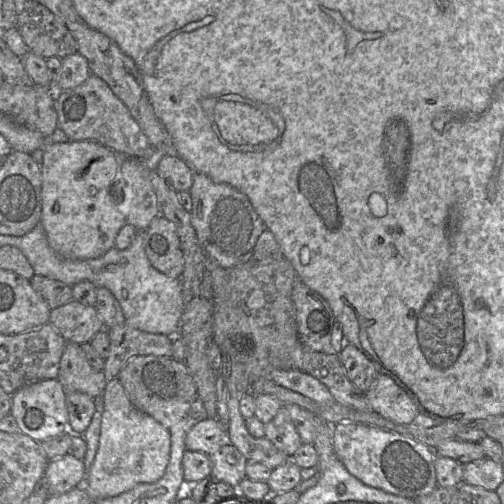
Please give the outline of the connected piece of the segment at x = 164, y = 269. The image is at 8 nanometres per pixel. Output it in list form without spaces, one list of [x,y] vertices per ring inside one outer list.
[[[163,215],[155,217],[144,233],[145,253],[150,264],[170,278],[180,279],[184,256],[175,225]]]

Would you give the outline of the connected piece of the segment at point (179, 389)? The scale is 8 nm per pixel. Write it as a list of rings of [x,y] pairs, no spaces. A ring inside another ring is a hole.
[[[138,355],[127,361],[118,379],[132,405],[168,430],[184,419],[198,398],[197,388],[184,362],[172,357]]]

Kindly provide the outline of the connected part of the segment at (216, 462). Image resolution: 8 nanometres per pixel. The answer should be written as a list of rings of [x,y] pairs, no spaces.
[[[230,442],[224,443],[215,453],[209,455],[212,462],[212,477],[218,482],[224,482],[238,488],[246,477],[246,458]]]

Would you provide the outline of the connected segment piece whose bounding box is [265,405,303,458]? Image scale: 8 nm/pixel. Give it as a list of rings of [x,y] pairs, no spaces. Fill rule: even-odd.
[[[284,405],[277,415],[265,424],[265,437],[289,458],[292,458],[303,444]]]

